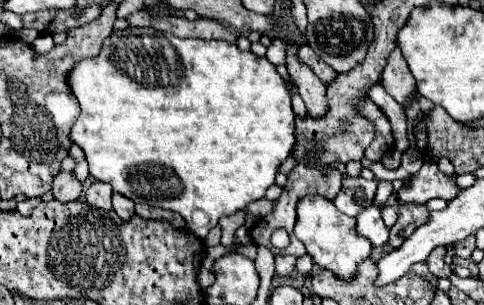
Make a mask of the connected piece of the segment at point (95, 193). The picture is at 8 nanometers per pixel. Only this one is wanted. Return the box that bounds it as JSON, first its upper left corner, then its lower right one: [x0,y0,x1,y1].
[86,182,112,210]

